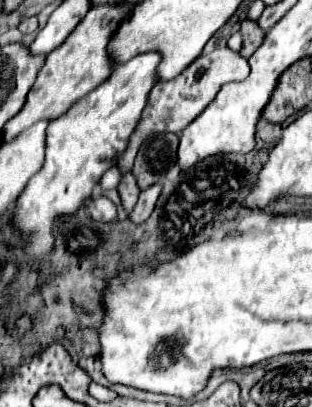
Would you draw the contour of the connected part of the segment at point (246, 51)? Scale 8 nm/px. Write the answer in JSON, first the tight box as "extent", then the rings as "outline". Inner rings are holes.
{"extent":[240,18,266,56],"outline":[[[244,18],[240,22],[240,34],[242,34],[242,40],[244,40],[240,54],[244,54],[244,56],[252,56],[252,52],[260,44],[260,40],[264,40],[264,36],[266,36],[266,32],[258,26],[258,22],[248,20],[248,18]]]}

